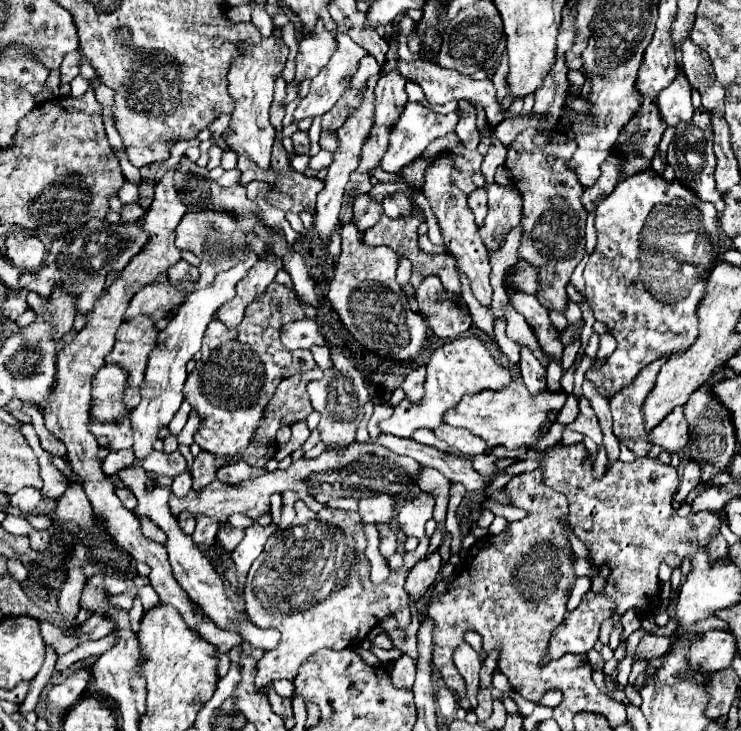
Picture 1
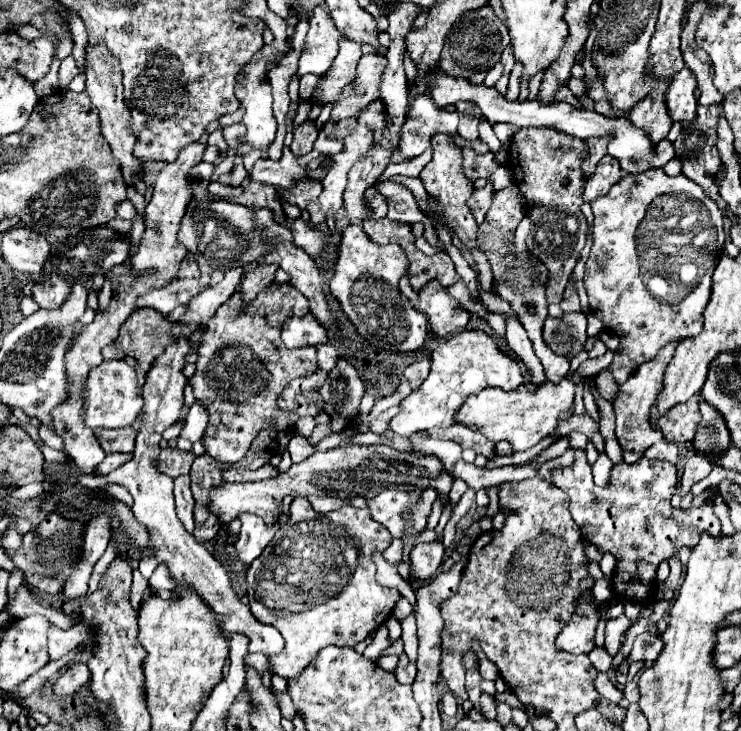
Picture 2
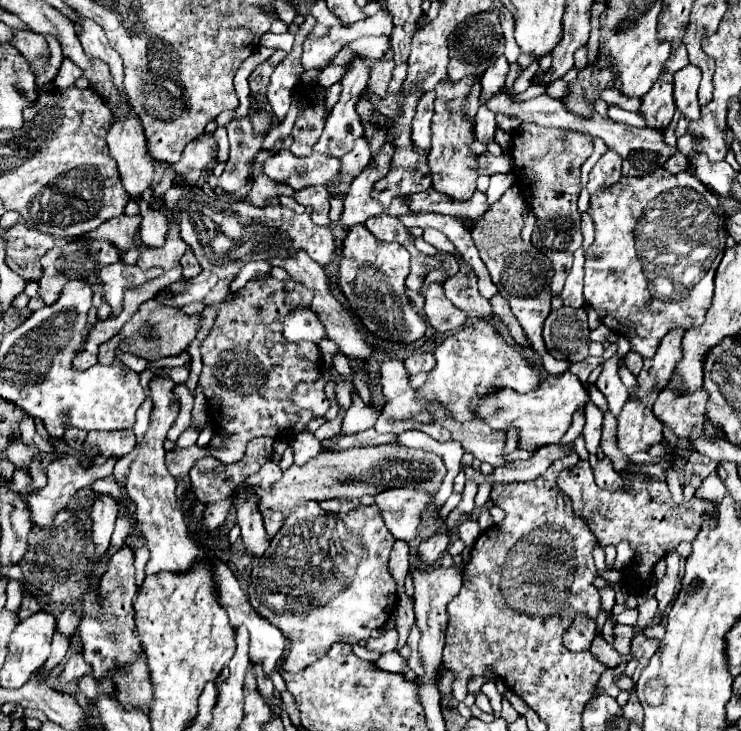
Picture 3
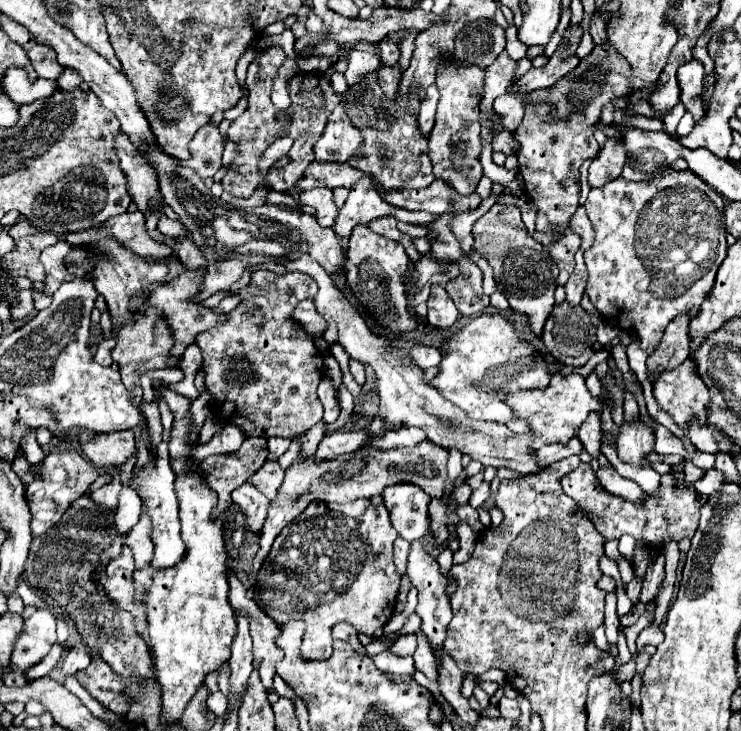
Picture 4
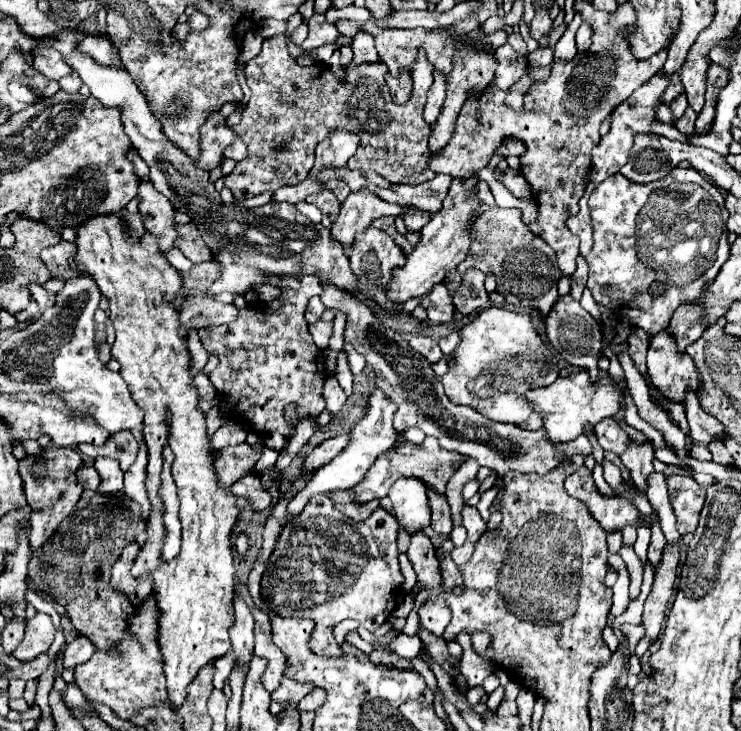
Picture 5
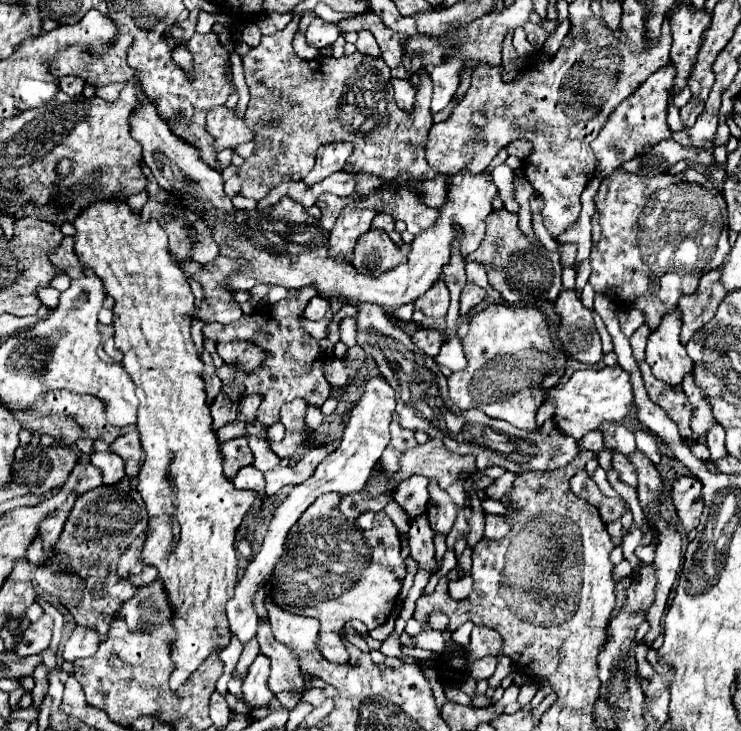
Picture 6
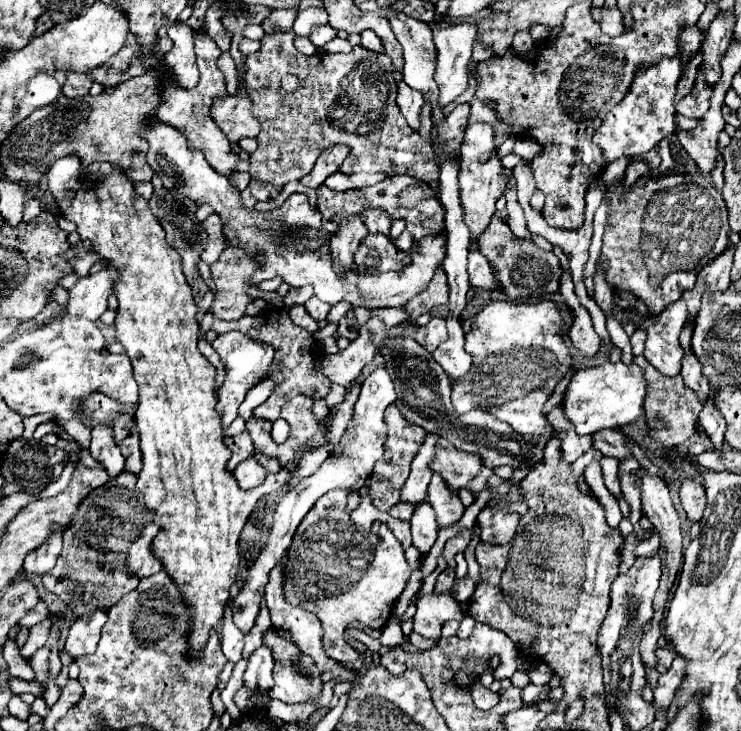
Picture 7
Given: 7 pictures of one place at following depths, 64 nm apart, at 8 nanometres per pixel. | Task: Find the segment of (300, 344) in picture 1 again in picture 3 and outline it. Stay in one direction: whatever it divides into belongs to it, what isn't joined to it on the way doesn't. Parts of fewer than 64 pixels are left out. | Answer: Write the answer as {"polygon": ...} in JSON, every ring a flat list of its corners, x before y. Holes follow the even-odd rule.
{"polygon":[[310,306,294,308,284,320,284,338,290,342,308,340,318,344,324,336,324,324,320,324,318,316,310,310]]}

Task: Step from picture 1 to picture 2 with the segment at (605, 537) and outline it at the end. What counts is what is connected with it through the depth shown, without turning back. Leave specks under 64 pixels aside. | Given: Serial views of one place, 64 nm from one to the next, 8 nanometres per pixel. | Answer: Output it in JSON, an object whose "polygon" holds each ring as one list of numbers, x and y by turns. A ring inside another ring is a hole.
{"polygon":[[578,450,578,452,576,452,576,460,574,460,572,466,552,470,552,484,556,484,560,490,564,490,564,492,570,496,570,500,572,500,572,518,574,518,576,524,582,528,584,538,586,538,588,542,596,544,602,552,612,552,612,554,616,556,616,572,614,572,614,578,612,578,612,580,614,580,614,584,612,584,612,592,614,592,614,596,622,596,622,600,638,600,640,604,654,602,654,578,656,578,656,568,658,568,658,564,664,562,664,560,668,560,668,558,672,558,672,556,678,556,678,550,680,550,682,546,690,546,690,548,694,548,694,546,698,544,700,532,704,532,704,530,712,532,714,536,720,534,720,520,718,520,718,516,714,514,714,508,712,508,712,516,710,516,710,506,704,506,704,504,698,506,698,508,688,508,688,510,674,508,674,506,670,504,670,498,672,498,672,494,674,494,674,490,676,490,676,466,670,464,670,462,666,462,666,460,640,458,636,464,626,464,626,462,622,462,622,464,618,464,618,466,612,468,610,486,608,486,608,488,598,488,598,486,592,482,592,470,590,470,590,464,588,464,588,460,586,460,586,454,584,454,582,450],[582,604,556,638,556,646,570,654,588,654,594,648,594,630,598,620,600,612,596,604]]}

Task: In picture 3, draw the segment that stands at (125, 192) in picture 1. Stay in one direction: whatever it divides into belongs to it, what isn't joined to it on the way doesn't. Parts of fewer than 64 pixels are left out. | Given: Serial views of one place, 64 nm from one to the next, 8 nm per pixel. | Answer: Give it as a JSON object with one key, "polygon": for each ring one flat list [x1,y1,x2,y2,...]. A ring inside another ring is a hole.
{"polygon":[[141,199,138,201,139,212,142,214,140,236,145,245,161,247,165,243,168,232,168,220,162,212,152,212,148,202]]}

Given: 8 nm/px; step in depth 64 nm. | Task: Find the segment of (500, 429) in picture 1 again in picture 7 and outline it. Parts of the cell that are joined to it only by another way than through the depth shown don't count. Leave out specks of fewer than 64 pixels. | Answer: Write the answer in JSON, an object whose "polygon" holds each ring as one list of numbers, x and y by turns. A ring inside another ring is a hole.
{"polygon":[[604,362,596,368,578,370,568,390,564,392,566,418,572,420,578,434,594,434,602,428,620,428,634,422,644,412,644,400,648,394,644,370,640,366,624,362]]}

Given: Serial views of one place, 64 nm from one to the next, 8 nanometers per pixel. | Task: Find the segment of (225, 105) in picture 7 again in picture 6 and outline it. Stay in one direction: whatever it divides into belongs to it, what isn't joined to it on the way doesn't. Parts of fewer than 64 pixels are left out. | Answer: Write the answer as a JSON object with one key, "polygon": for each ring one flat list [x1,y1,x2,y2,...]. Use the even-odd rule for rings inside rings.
{"polygon":[[216,106,208,112,206,118,208,132,216,138,216,148,236,148,240,142,254,140,254,132,244,118,236,116,236,108]]}

